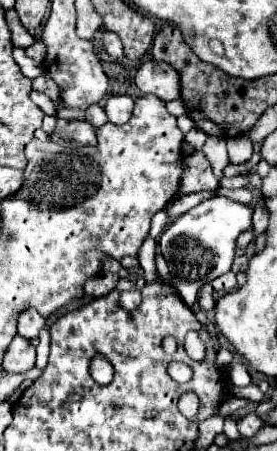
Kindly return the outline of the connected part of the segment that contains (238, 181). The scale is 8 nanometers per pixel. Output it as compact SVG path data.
M237 175L237 177L221 177L219 185L227 189L236 189L246 186L248 175Z

